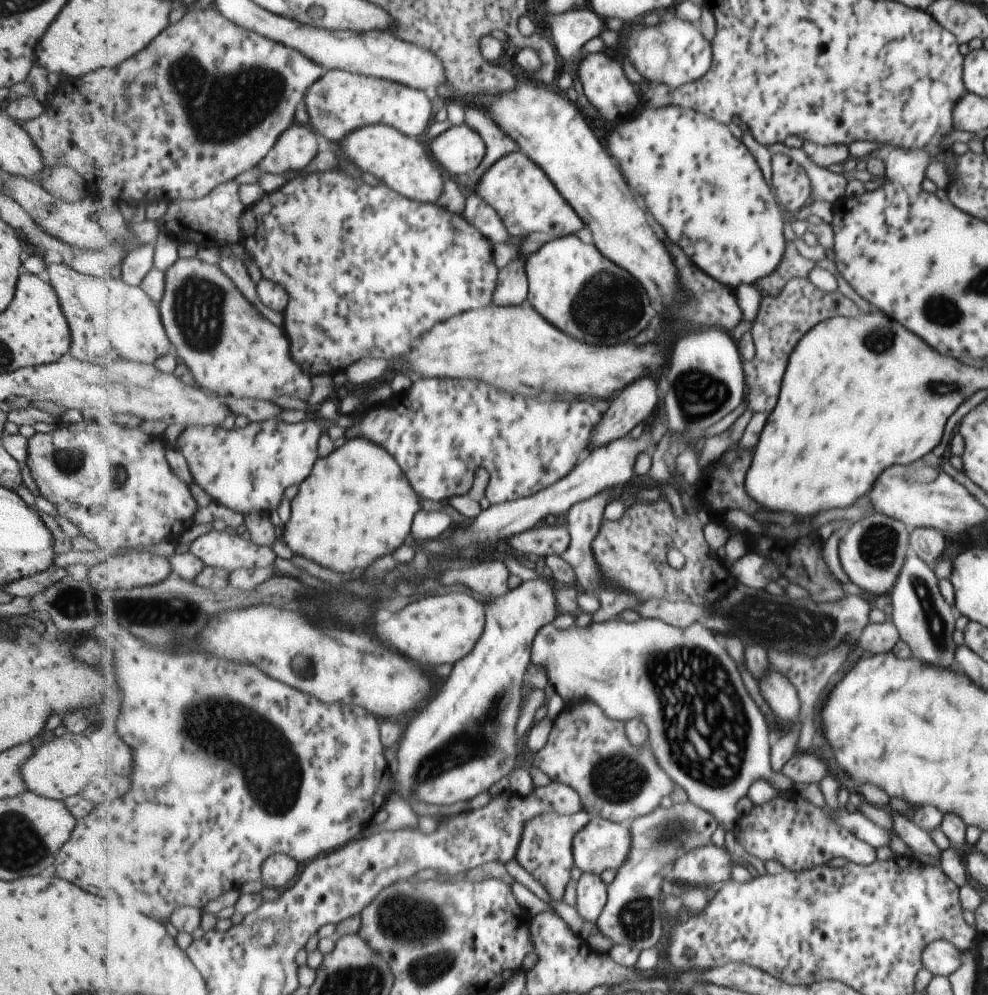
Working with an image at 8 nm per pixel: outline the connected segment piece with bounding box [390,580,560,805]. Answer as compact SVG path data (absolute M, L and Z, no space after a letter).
M528 580L523 581L518 587L509 591L505 596L496 597L494 601L485 605L486 606L486 630L481 640L475 645L473 652L463 658L453 674L449 676L449 680L445 682L443 690L437 694L435 700L431 700L431 704L427 704L417 716L415 720L409 724L407 728L407 734L403 738L403 742L398 742L395 749L395 754L392 757L393 760L393 778L399 783L399 791L390 787L390 794L399 793L401 798L406 802L406 798L411 796L417 800L423 801L428 804L457 804L457 802L463 802L475 798L477 794L481 792L487 792L493 784L497 784L499 780L503 780L505 776L511 774L511 771L515 769L517 764L517 752L519 752L519 742L517 742L518 736L515 734L515 726L517 726L517 720L519 720L519 706L521 706L521 684L524 684L526 678L525 672L528 672L528 668L531 664L531 646L533 646L533 640L538 636L538 632L549 623L553 622L557 616L560 615L558 607L558 600L556 591L545 584L541 580Z

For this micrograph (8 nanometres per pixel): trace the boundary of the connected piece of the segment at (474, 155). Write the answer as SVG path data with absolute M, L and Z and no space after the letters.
M467 123L453 125L437 135L429 145L440 168L453 178L478 169L486 157L486 142Z

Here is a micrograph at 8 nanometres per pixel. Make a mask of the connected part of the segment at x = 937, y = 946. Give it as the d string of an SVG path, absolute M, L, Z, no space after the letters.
M943 939L934 941L922 954L922 969L927 969L932 976L949 976L961 964L961 952L955 945Z

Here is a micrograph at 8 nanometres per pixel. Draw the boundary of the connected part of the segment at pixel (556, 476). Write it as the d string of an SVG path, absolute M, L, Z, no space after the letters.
M423 378L423 382L415 382L411 392L409 394L397 394L395 400L391 402L393 406L391 408L379 408L379 410L373 410L369 412L367 416L360 416L361 420L347 432L347 436L367 436L367 438L375 438L375 442L383 442L383 446L387 446L387 450L391 450L391 454L395 454L395 458L398 463L403 466L409 482L415 486L415 490L419 490L419 496L421 498L429 498L429 500L447 500L449 496L453 494L467 494L471 488L473 488L473 482L475 482L475 474L477 470L485 468L489 474L491 474L491 482L489 482L489 488L491 490L491 502L493 504L503 504L507 500L517 500L517 498L525 498L525 496L533 496L541 490L549 488L556 482L565 478L577 465L578 462L587 454L588 447L590 446L592 435L594 430L598 427L598 424L602 421L603 413L601 410L597 410L593 404L589 402L579 402L579 400L573 400L573 402L541 402L541 400L535 400L535 398L523 398L523 396L511 396L507 392L501 392L501 390L495 390L491 386L487 386L485 382L465 382L465 384L453 384L451 382L459 382L459 380L443 380L443 378Z

